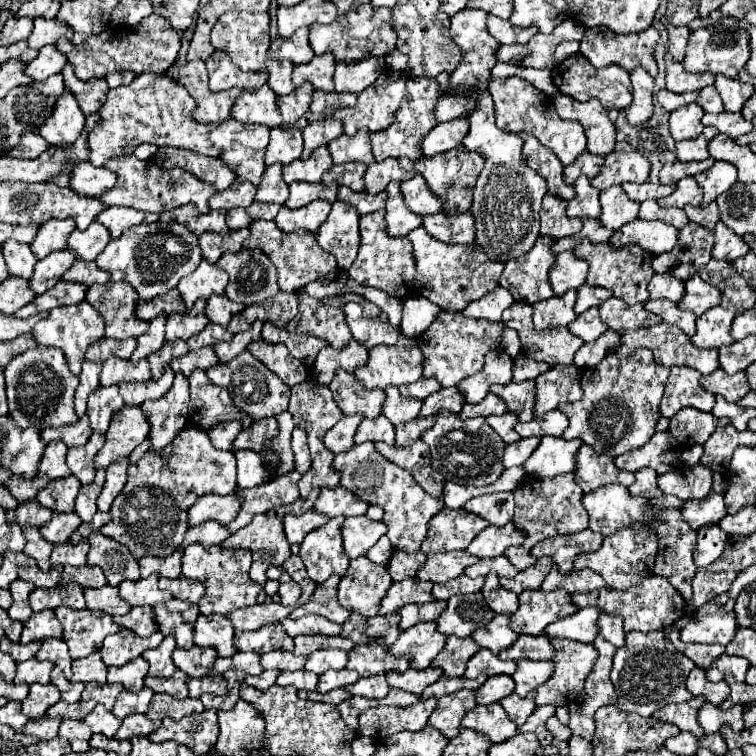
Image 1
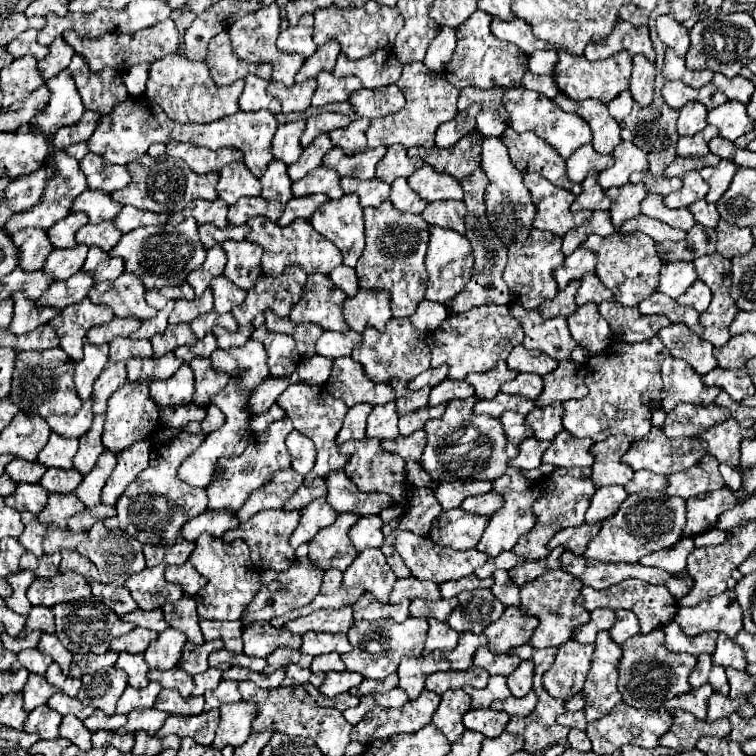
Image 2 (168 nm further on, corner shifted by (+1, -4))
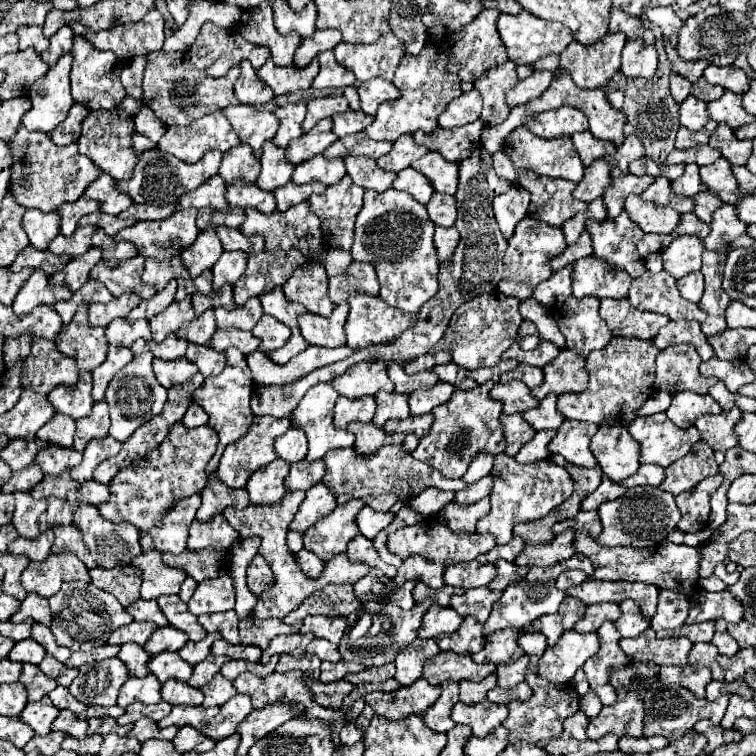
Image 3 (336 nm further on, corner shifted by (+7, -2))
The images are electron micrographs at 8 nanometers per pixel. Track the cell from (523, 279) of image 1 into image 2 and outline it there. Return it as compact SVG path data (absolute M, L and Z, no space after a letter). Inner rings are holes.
M532 228L528 238L524 242L514 242L508 252L508 264L504 270L504 280L510 288L510 302L520 304L526 310L538 308L546 298L554 298L558 292L554 270L562 266L564 254L562 254L562 238L550 232L542 232Z

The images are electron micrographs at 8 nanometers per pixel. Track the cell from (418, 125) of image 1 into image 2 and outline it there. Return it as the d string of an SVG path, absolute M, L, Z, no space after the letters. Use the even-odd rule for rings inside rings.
M410 62L410 66L404 66L402 76L398 80L398 86L406 96L406 106L402 110L398 110L396 114L390 114L384 118L374 118L370 122L370 128L366 130L368 146L370 148L392 146L392 144L402 144L406 148L434 146L436 128L442 122L446 122L448 118L454 118L454 112L458 112L456 102L458 102L460 90L450 86L444 70L440 70L440 72L430 70L424 62Z

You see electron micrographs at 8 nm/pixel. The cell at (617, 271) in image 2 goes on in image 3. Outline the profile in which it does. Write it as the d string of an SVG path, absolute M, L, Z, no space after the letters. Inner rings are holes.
M622 212L614 220L588 220L586 230L592 236L594 256L604 260L608 264L608 270L626 270L632 280L644 274L644 258L636 252L636 244L640 242L644 232L628 218L626 212Z

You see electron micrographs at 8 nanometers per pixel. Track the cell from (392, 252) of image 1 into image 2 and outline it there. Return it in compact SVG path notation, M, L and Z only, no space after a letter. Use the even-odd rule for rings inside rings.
M390 200L378 208L364 208L366 248L358 260L356 274L362 288L386 288L392 292L392 316L412 316L422 300L426 300L428 272L424 268L430 224L422 214L400 212Z

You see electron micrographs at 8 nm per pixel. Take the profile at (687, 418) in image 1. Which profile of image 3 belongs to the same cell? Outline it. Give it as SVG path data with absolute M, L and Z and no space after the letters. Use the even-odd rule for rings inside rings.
M680 392L672 396L672 404L666 410L666 416L678 426L688 428L694 424L696 418L704 414L720 414L720 404L710 394L694 394L694 392Z

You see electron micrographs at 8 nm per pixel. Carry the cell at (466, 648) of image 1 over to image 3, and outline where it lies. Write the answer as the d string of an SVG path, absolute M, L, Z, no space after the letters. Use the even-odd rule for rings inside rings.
M464 618L462 626L452 634L452 636L440 636L436 640L436 644L440 646L440 650L450 650L456 654L474 654L478 652L486 642L486 636L482 634L482 624L476 622L474 618Z

